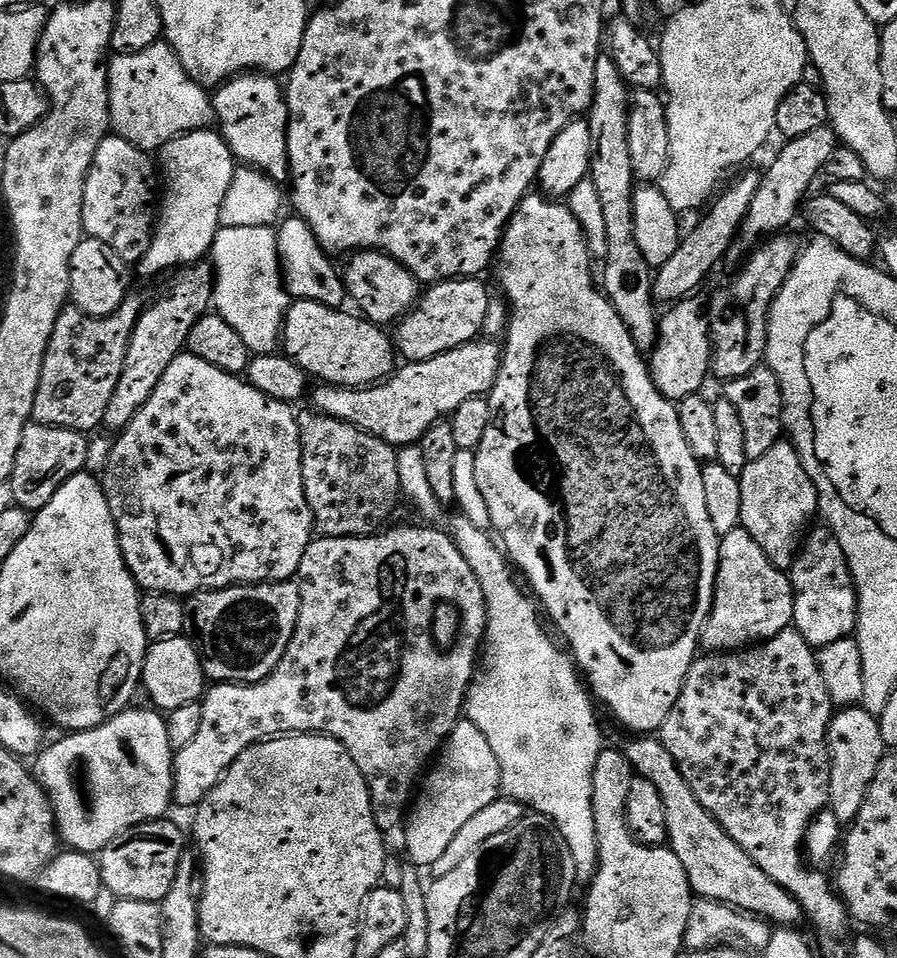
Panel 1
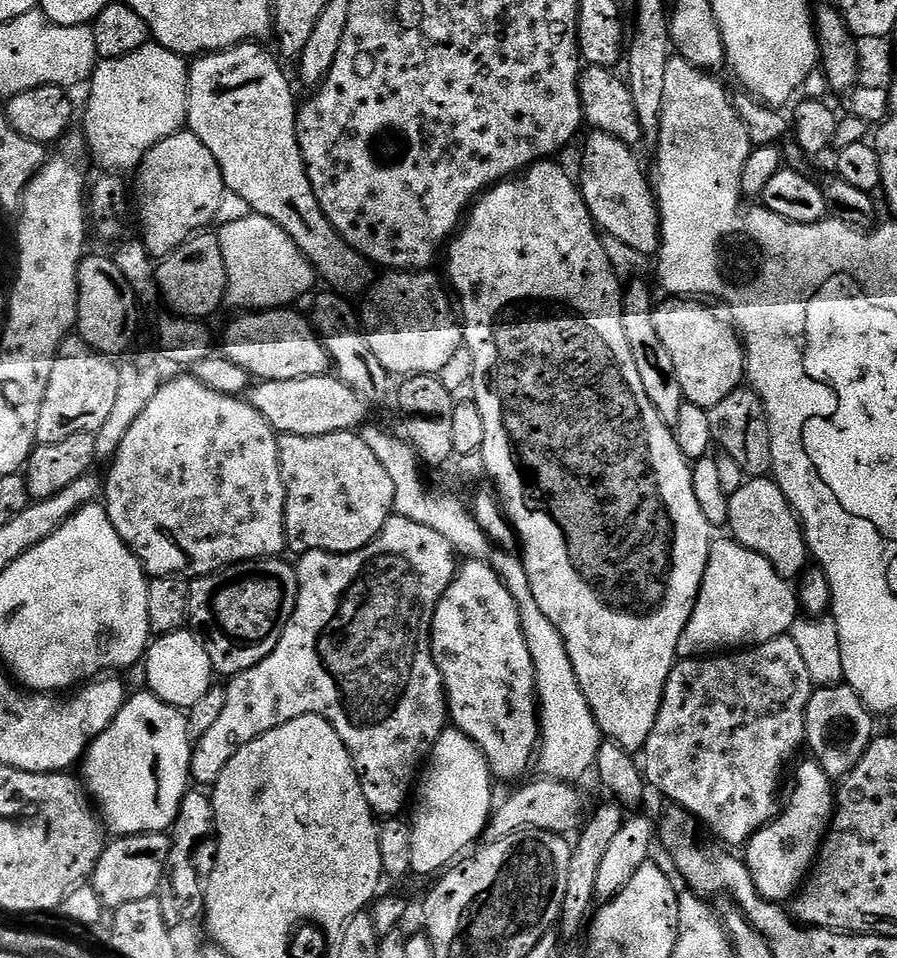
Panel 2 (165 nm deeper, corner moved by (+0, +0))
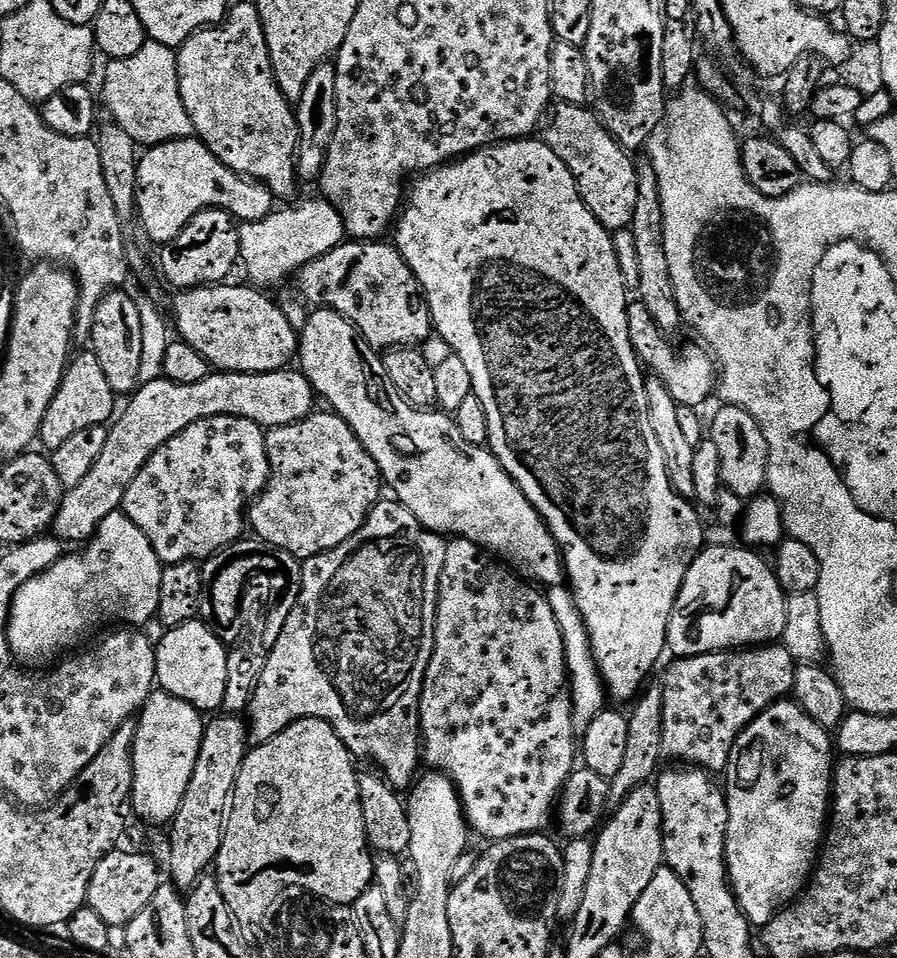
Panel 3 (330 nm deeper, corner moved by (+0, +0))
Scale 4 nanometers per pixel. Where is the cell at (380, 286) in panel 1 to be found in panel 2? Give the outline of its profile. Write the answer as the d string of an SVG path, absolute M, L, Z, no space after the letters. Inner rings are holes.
M260 42L236 44L232 48L222 49L221 52L201 54L191 61L188 69L187 127L198 138L202 138L210 154L214 154L222 170L225 189L246 198L253 213L264 215L277 223L294 240L315 271L332 283L329 285L345 284L348 288L363 289L373 275L373 265L363 253L352 248L330 222L330 218L326 218L314 194L314 186L310 186L302 150L298 146L298 99L296 100L292 93L292 84L288 81L287 74L280 69L281 61L275 55L272 57L262 45Z

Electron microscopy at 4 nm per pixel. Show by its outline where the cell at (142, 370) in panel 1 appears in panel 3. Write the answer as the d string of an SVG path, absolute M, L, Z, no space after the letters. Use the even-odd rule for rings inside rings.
M208 208L200 212L186 225L182 234L159 249L160 268L164 276L176 287L187 290L201 286L223 284L241 259L239 250L239 227L232 213L221 208Z

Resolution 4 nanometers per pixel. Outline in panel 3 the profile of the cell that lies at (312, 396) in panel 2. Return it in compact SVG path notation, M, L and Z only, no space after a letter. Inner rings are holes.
M299 370L278 372L221 372L213 371L200 382L183 384L161 378L141 384L125 410L108 428L106 447L102 458L94 462L94 470L78 482L78 486L67 489L54 518L50 532L55 539L68 546L80 546L92 539L92 535L110 518L110 514L121 511L126 494L126 486L134 482L138 470L150 462L150 458L163 444L170 442L186 426L206 418L233 416L246 418L259 424L261 428L281 428L296 420L311 416L318 404L312 384ZM293 371L293 372L292 372ZM129 402L129 403L128 403ZM316 404L316 405L315 405ZM68 543L68 544L67 544Z

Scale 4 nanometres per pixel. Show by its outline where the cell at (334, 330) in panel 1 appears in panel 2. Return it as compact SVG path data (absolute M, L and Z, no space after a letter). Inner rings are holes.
M294 310L249 311L232 328L228 336L228 345L222 348L223 355L245 366L260 380L285 380L299 376L323 376L333 367L332 357L328 355L325 341L318 335L313 321L299 316Z

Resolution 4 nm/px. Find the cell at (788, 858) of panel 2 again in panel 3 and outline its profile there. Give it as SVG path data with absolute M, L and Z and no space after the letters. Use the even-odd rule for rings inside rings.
M792 698L779 700L777 704L771 704L766 711L758 714L758 718L754 718L754 722L750 722L750 726L746 726L746 730L742 730L742 734L738 734L738 738L730 750L726 769L726 777L728 776L726 795L730 822L726 830L726 858L724 861L728 864L728 881L732 883L732 893L736 895L736 901L740 903L740 909L744 912L744 917L748 919L748 923L752 925L753 929L764 928L766 922L770 922L770 918L774 918L780 909L787 908L793 900L803 893L818 863L818 857L822 851L822 841L826 835L826 825L830 819L832 781L834 779L832 752L834 753L834 740L829 729L814 722L814 718L810 718L810 714L806 714L806 710L802 710Z

